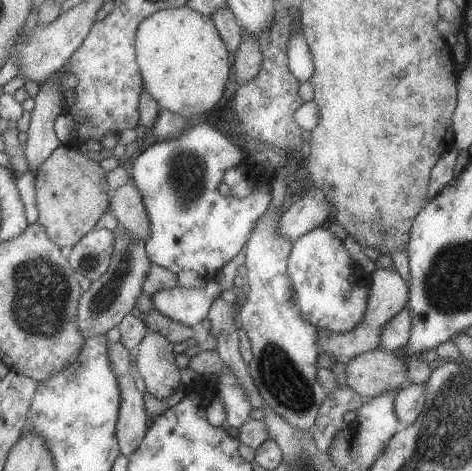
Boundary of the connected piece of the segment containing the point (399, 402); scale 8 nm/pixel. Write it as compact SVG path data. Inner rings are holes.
M409 384L395 394L393 408L399 422L412 425L425 405L425 384Z

